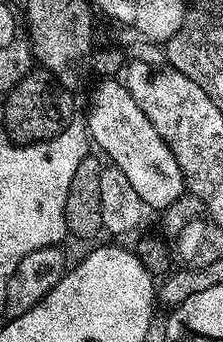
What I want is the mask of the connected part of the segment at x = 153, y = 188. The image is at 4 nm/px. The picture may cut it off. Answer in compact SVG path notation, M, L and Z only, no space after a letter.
M102 78L96 83L87 101L87 119L85 118L90 140L96 148L98 146L102 150L99 151L107 159L109 157L112 160L110 162L114 168L126 175L146 208L163 211L186 192L185 180L175 155L171 154L166 141L140 110L122 80Z

